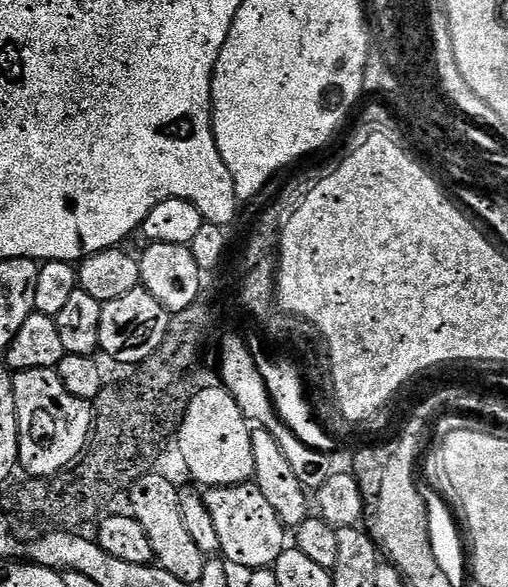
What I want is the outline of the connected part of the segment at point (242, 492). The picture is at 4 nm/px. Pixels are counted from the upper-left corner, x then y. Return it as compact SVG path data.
M253 483L215 485L205 490L204 496L212 527L216 527L216 535L220 537L221 556L231 566L239 565L245 571L273 566L274 560L288 547L288 529L276 511L272 511L260 487Z

